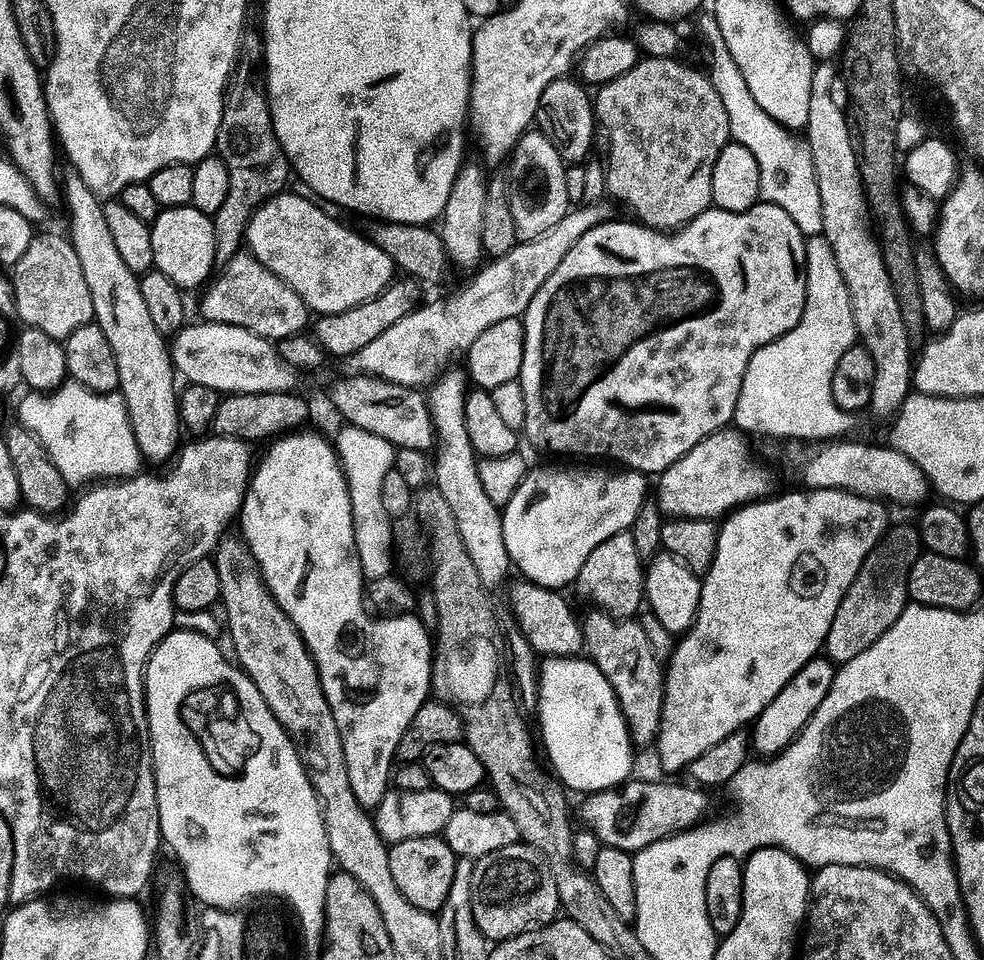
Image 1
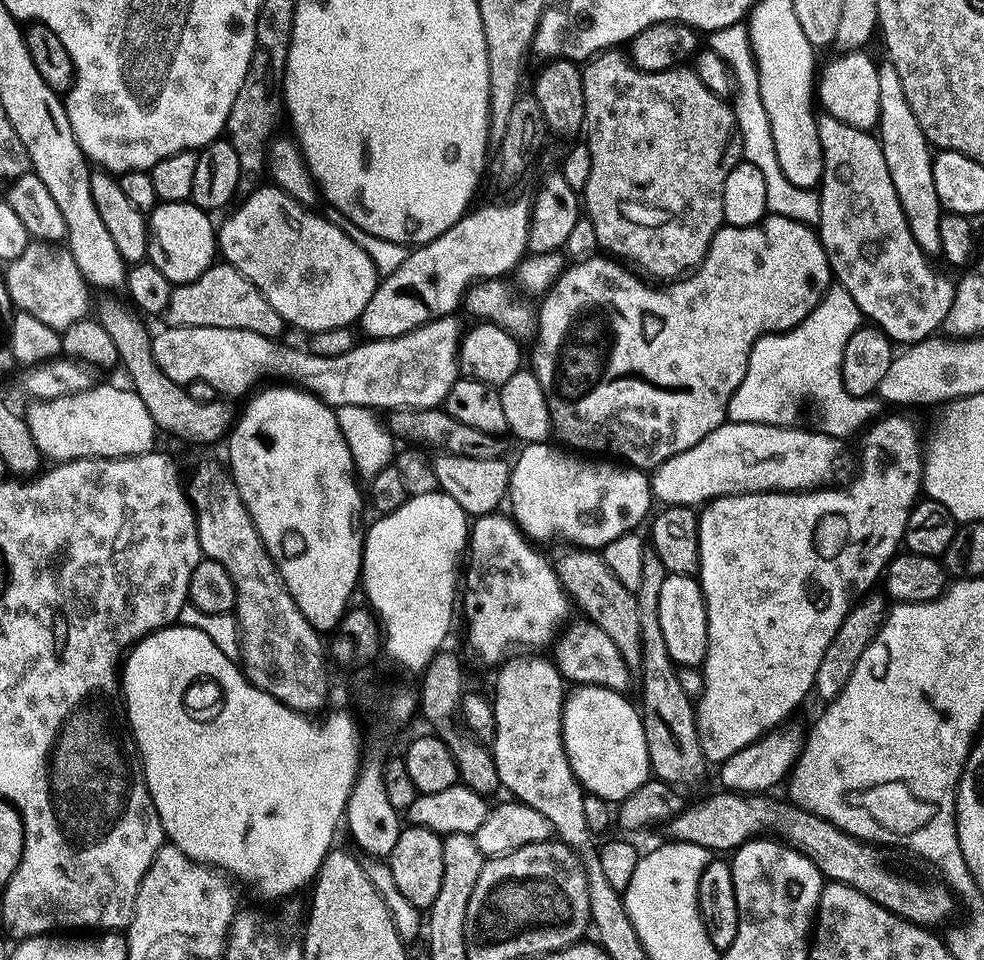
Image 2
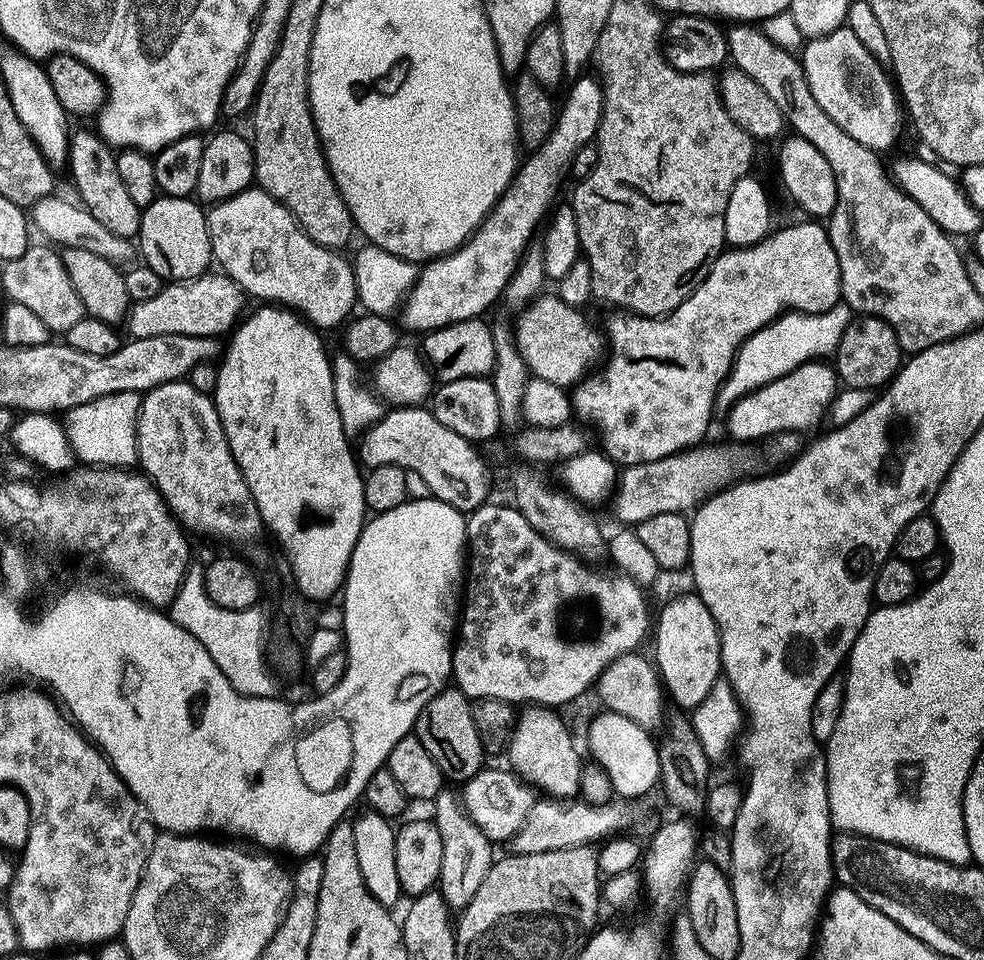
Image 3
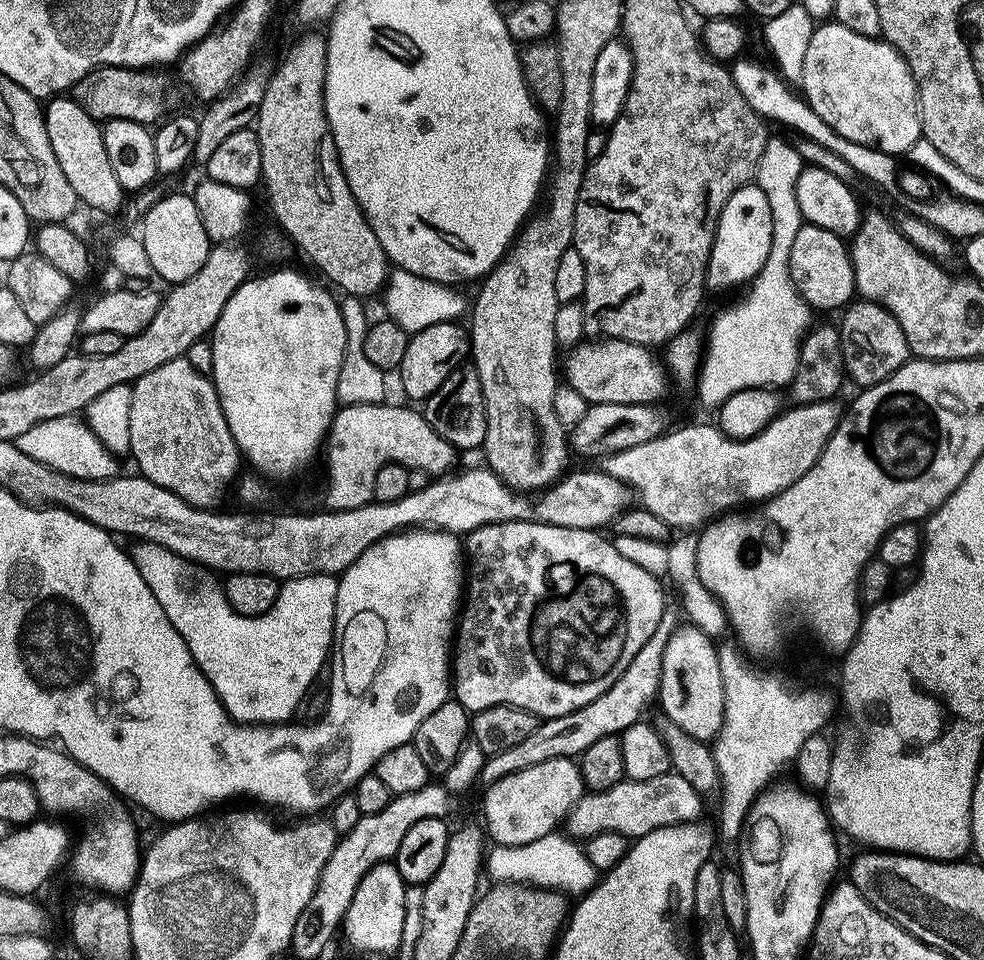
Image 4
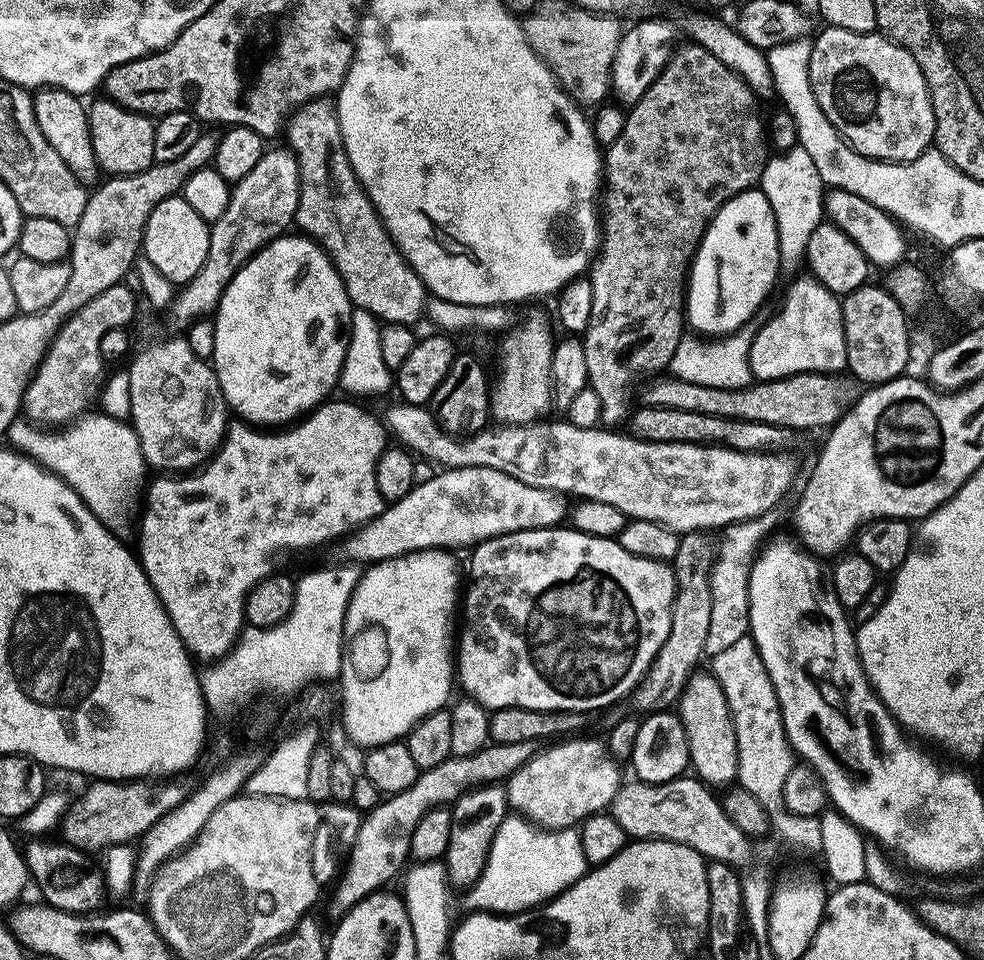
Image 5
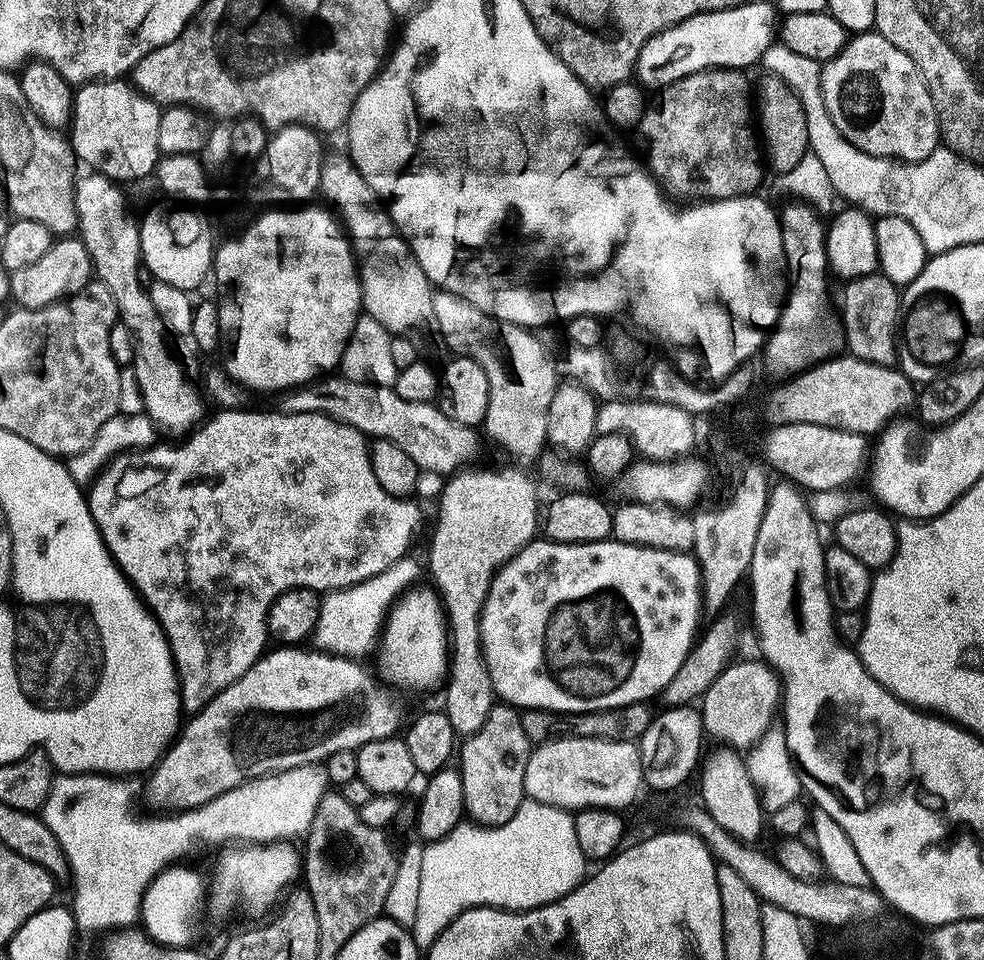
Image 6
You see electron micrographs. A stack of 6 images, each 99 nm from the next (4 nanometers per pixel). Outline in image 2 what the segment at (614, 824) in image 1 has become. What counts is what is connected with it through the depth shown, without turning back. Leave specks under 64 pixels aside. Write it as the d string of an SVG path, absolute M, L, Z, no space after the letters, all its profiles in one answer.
M764 794L723 795L712 796L709 800L704 800L701 804L686 809L673 822L673 837L671 839L682 844L697 844L707 848L709 853L712 854L732 854L735 853L737 848L750 843L751 840L763 836L779 838L783 843L797 848L806 858L810 858L810 862L814 862L814 866L818 866L818 870L824 875L825 881L857 888L862 894L866 894L866 898L878 902L878 906L890 910L895 916L902 917L909 924L936 930L939 929L939 924L946 923L955 914L956 908L958 912L957 897L953 896L952 889L944 883L943 879L939 875L933 874L927 867L921 866L915 859L901 854L899 851L879 844L869 844L866 840L860 840L856 836L846 834L840 828L833 826L828 820L815 816L813 812L806 812L792 802L783 804L780 800L767 800L770 798Z

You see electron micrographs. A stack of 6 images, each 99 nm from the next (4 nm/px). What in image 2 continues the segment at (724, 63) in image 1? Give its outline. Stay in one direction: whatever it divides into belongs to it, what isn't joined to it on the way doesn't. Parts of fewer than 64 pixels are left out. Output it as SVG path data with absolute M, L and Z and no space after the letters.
M745 23L735 24L726 30L716 31L709 35L709 49L718 54L727 63L734 79L737 94L734 98L734 111L737 128L743 138L743 159L762 171L766 179L767 208L771 215L788 217L792 221L804 223L808 227L817 227L821 220L820 199L815 191L794 186L784 174L774 150L773 131L766 110L762 106L760 78L756 58L752 52L752 39Z

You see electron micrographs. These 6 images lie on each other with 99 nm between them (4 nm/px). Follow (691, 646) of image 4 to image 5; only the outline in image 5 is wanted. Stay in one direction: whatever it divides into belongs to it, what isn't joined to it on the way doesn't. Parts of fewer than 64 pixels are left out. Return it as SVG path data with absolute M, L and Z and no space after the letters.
M712 675L704 679L700 687L689 687L681 697L679 708L695 775L712 788L734 784L738 777L737 725L722 683Z

